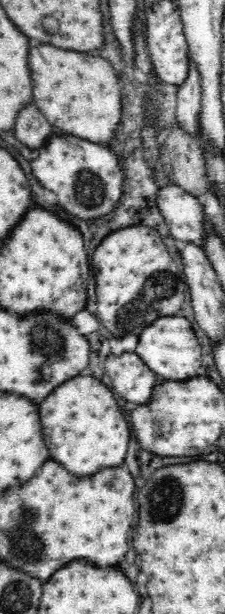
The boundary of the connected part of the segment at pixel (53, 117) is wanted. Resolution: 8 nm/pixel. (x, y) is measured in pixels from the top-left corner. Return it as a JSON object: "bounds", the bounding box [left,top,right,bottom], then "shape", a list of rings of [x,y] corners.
{"bounds":[30,44,122,144],"shape":[[[40,44],[30,48],[30,70],[34,102],[52,126],[94,144],[109,142],[117,130],[122,112],[120,84],[110,62],[100,56]]]}

